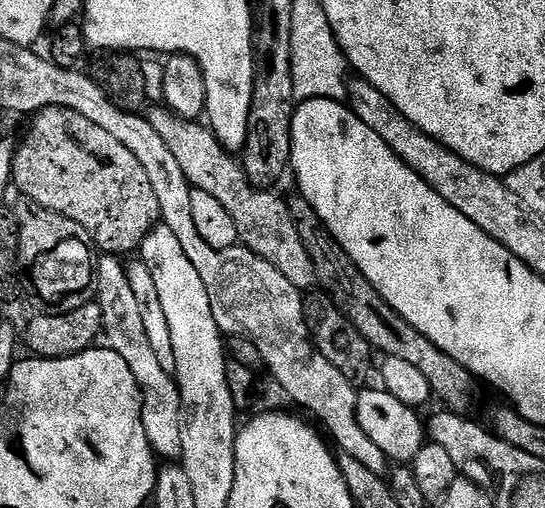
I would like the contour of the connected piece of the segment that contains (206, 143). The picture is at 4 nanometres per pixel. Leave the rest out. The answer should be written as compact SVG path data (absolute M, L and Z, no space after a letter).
M165 106L151 107L145 117L160 134L164 146L175 156L180 170L184 170L184 178L188 178L191 189L199 188L204 194L212 194L228 214L232 214L232 222L236 222L236 230L241 247L256 253L264 262L276 266L292 286L299 290L310 290L318 284L316 266L312 266L312 258L308 258L308 250L304 250L304 242L300 242L300 230L296 230L296 222L290 213L289 203L277 196L277 191L256 188L246 177L239 157L222 147L216 134L205 123L198 120L180 118Z

